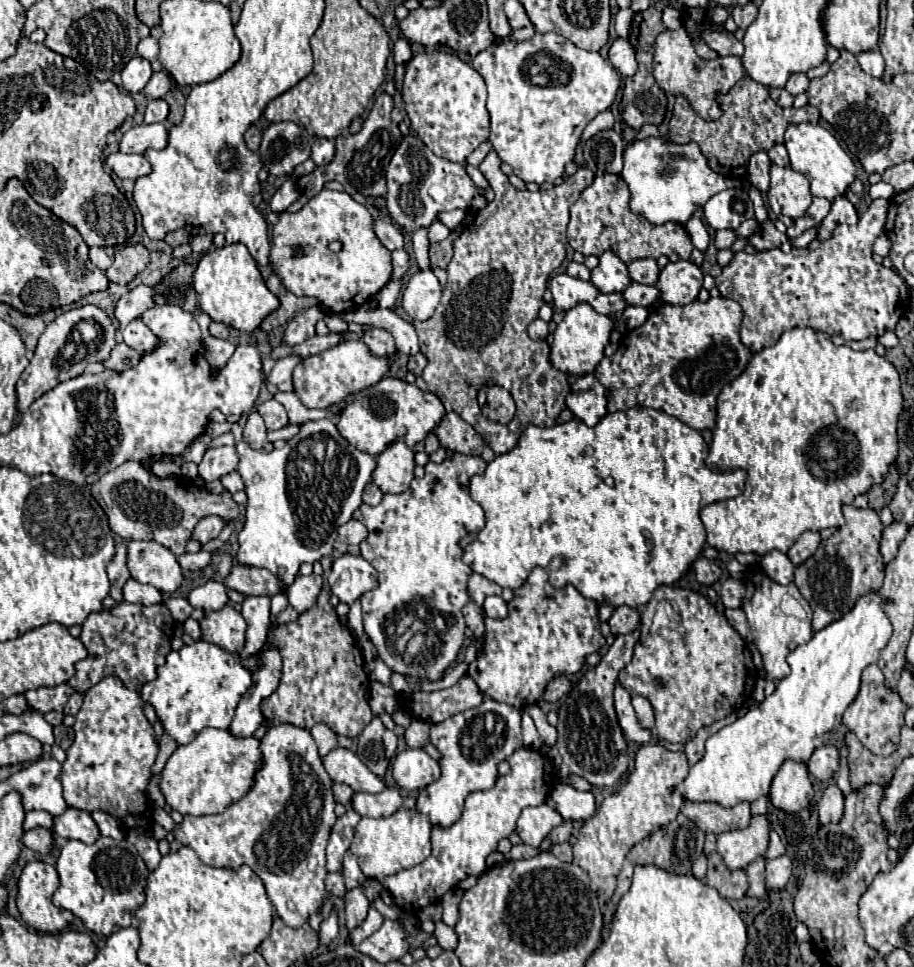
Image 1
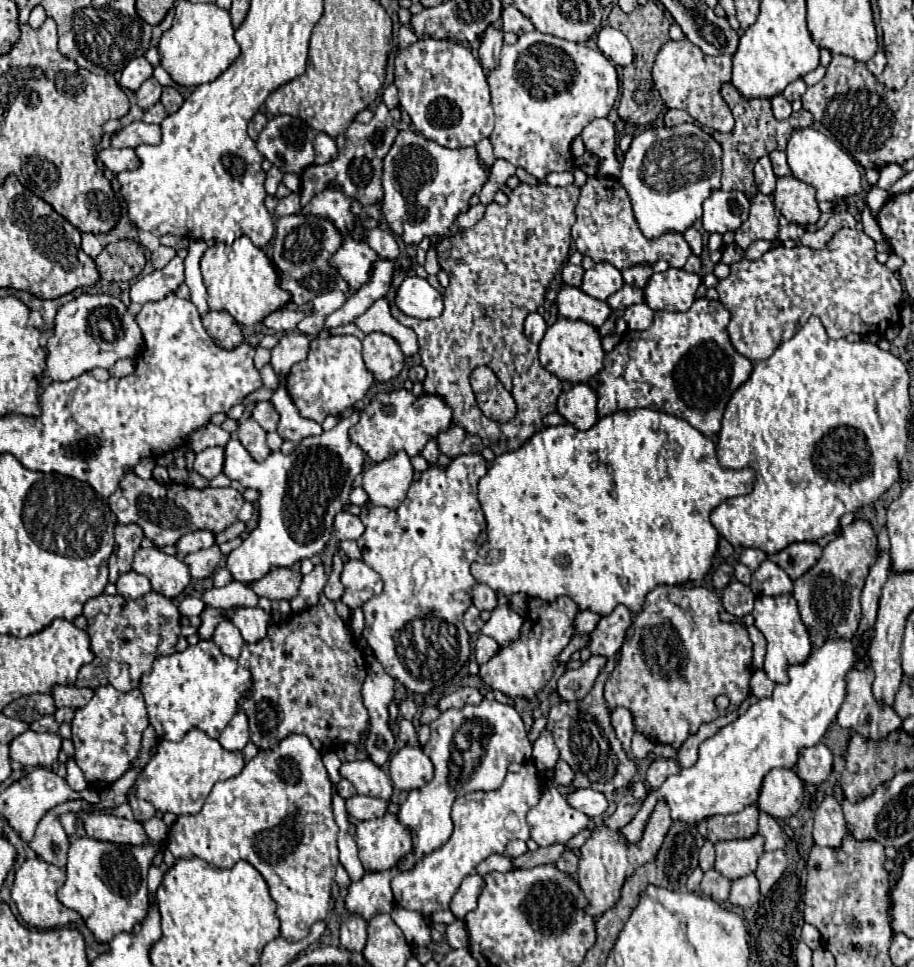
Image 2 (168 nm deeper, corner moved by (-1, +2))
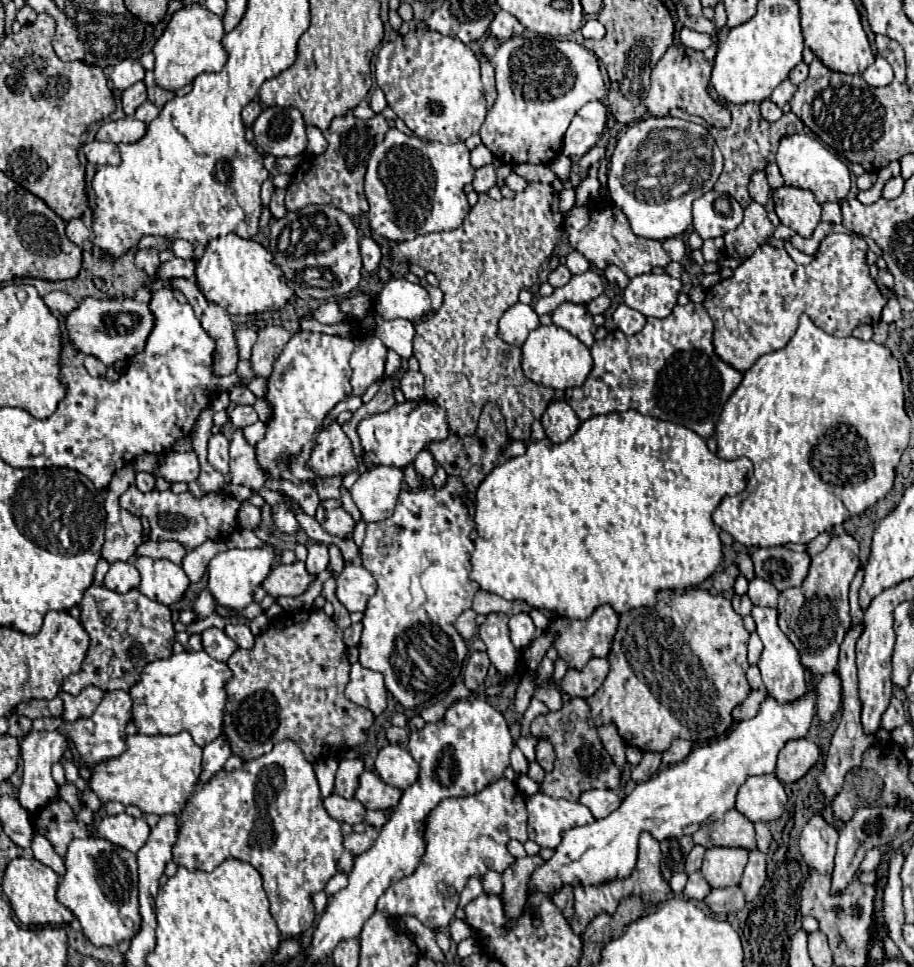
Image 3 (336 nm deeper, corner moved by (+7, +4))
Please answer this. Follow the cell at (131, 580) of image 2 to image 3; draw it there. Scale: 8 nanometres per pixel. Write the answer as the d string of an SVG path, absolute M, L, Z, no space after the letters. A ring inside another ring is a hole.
M113 562L105 574L105 588L115 592L127 592L139 586L139 572L133 562Z

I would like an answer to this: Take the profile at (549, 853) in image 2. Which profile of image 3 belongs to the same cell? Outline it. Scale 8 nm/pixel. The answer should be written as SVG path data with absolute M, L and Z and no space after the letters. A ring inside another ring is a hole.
M525 856L519 858L503 872L503 908L507 916L507 928L513 928L523 914L523 904L527 898L529 876L535 868L539 868L543 860L539 856Z

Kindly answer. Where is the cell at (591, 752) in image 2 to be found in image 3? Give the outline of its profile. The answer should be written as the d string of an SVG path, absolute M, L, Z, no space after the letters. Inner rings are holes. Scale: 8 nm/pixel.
M573 698L571 702L563 704L559 712L549 712L535 718L531 724L531 734L535 738L549 738L555 748L555 768L545 774L545 780L541 784L541 792L545 792L547 796L579 800L579 796L591 788L619 788L621 772L611 762L611 756L603 750L597 728L591 722L589 706L583 698Z

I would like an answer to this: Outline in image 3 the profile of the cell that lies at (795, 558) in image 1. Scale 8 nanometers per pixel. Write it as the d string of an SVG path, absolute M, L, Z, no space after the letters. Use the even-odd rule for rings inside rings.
M783 546L757 548L751 554L751 560L755 576L773 584L779 592L801 586L809 570L807 552L791 552Z

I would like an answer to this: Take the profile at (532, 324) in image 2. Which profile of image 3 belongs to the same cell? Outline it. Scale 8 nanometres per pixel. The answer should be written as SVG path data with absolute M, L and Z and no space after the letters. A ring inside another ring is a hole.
M513 304L499 320L499 336L503 342L521 346L529 332L539 328L539 316L537 312L527 304Z

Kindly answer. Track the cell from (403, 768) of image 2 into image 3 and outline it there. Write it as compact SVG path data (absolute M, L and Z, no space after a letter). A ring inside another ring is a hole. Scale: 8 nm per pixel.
M389 744L379 750L375 758L375 768L385 784L401 788L401 790L411 786L419 776L419 766L411 758L409 750L397 744Z

